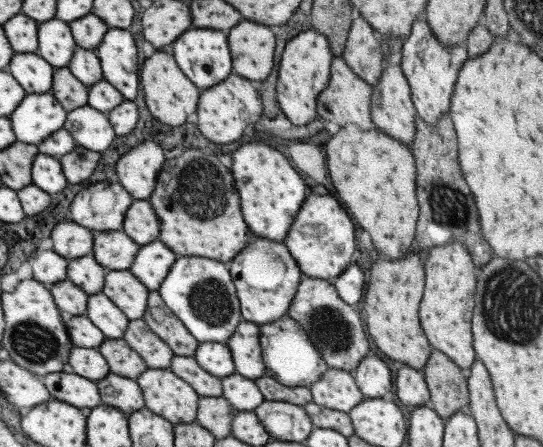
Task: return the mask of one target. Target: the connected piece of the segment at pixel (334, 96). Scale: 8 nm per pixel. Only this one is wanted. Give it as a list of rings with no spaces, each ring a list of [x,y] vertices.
[[[340,56],[333,57],[330,64],[329,82],[317,98],[316,117],[323,121],[331,121],[339,127],[351,123],[360,130],[368,130],[372,127],[370,120],[371,93],[371,85],[365,83],[351,71]]]

